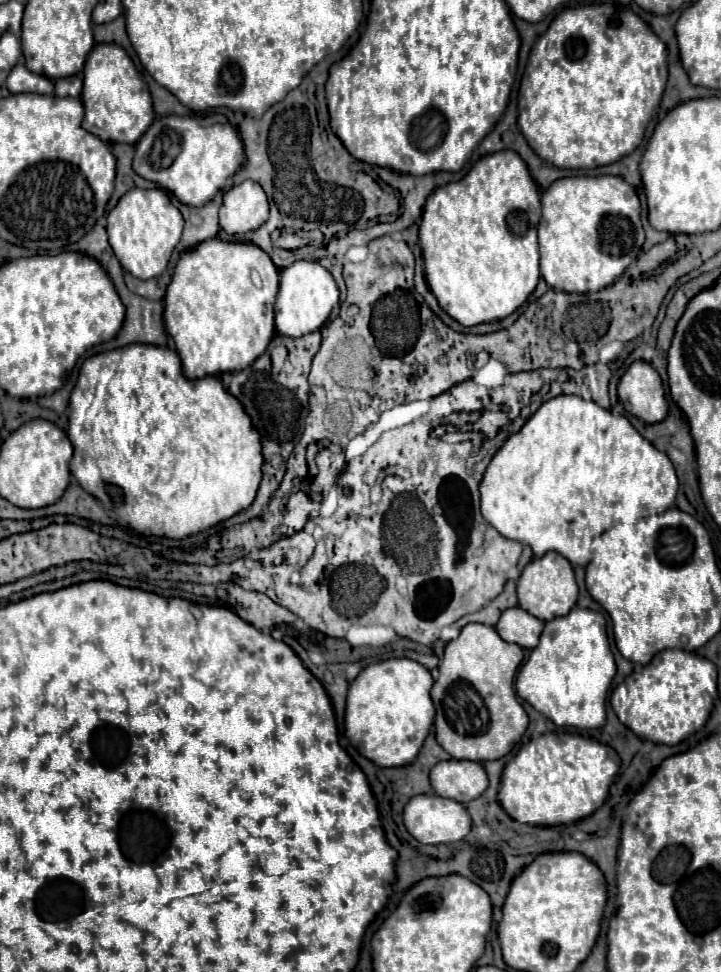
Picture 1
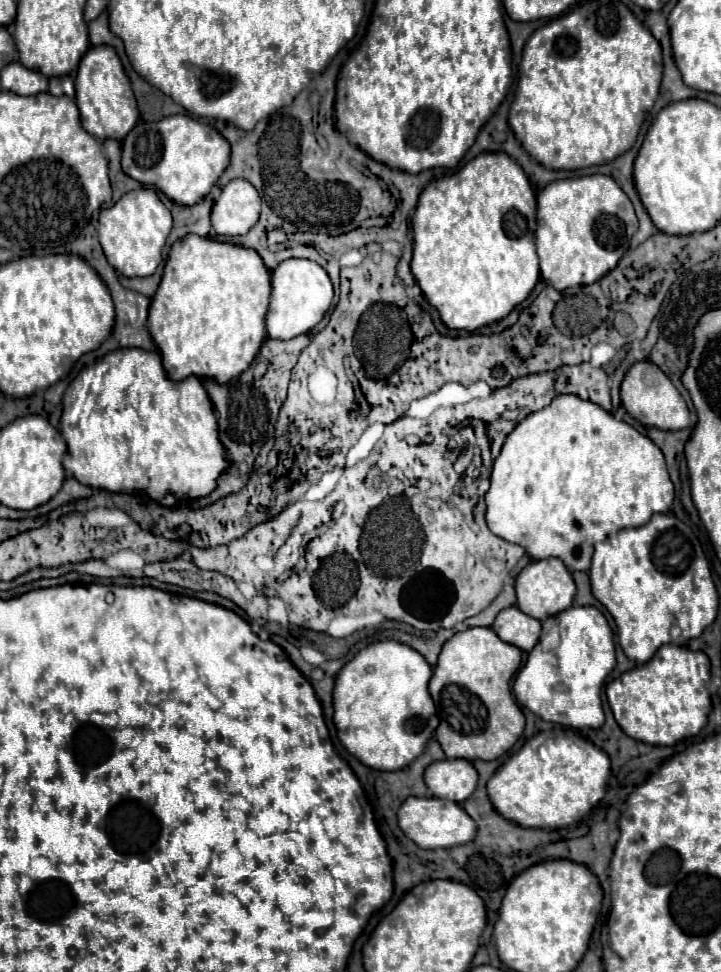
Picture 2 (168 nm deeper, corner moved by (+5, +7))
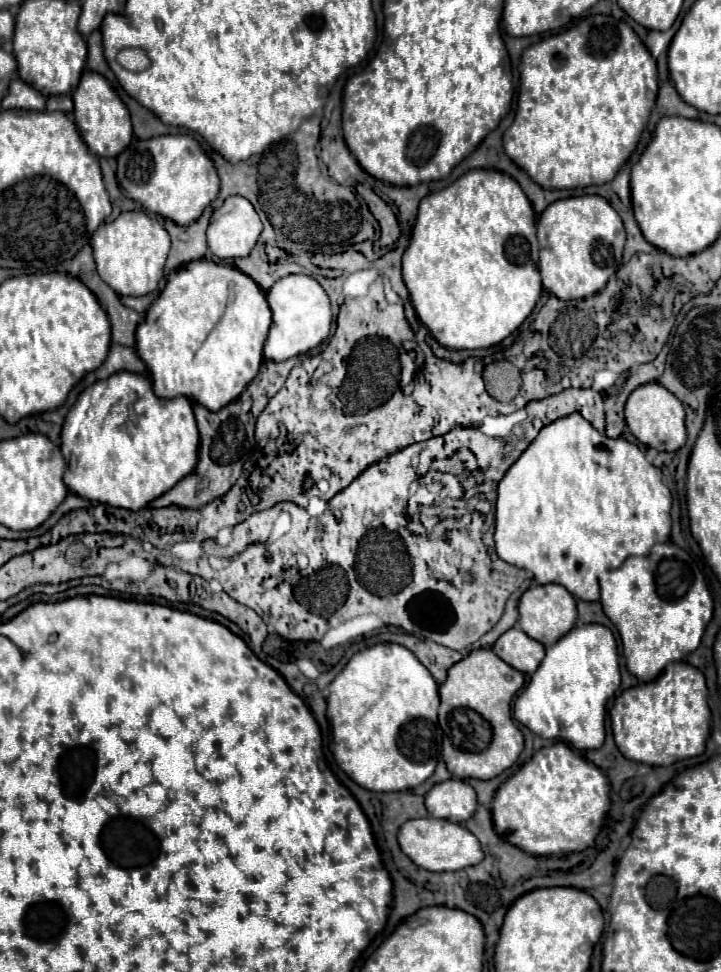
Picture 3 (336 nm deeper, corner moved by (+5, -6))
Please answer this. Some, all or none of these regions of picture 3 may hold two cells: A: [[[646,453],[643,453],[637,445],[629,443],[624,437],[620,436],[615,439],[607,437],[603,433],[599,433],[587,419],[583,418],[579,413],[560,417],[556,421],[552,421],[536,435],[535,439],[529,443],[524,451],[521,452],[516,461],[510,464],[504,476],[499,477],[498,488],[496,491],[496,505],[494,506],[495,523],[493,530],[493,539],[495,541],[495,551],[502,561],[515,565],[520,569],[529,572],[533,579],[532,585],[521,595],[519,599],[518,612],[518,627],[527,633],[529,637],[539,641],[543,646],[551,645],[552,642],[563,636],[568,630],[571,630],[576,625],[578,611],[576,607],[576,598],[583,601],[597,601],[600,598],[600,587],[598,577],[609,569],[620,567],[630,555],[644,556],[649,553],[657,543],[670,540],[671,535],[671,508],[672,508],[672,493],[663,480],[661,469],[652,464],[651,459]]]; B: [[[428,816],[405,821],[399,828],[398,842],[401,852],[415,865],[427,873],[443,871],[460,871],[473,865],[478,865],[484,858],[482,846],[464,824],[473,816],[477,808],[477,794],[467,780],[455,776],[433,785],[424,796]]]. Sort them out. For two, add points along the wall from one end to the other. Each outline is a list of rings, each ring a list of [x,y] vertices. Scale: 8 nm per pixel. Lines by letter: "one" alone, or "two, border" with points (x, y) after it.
A: two, border (534, 582), (540, 584), (559, 582), (575, 598)
B: two, border (429, 815), (453, 820), (463, 825)

